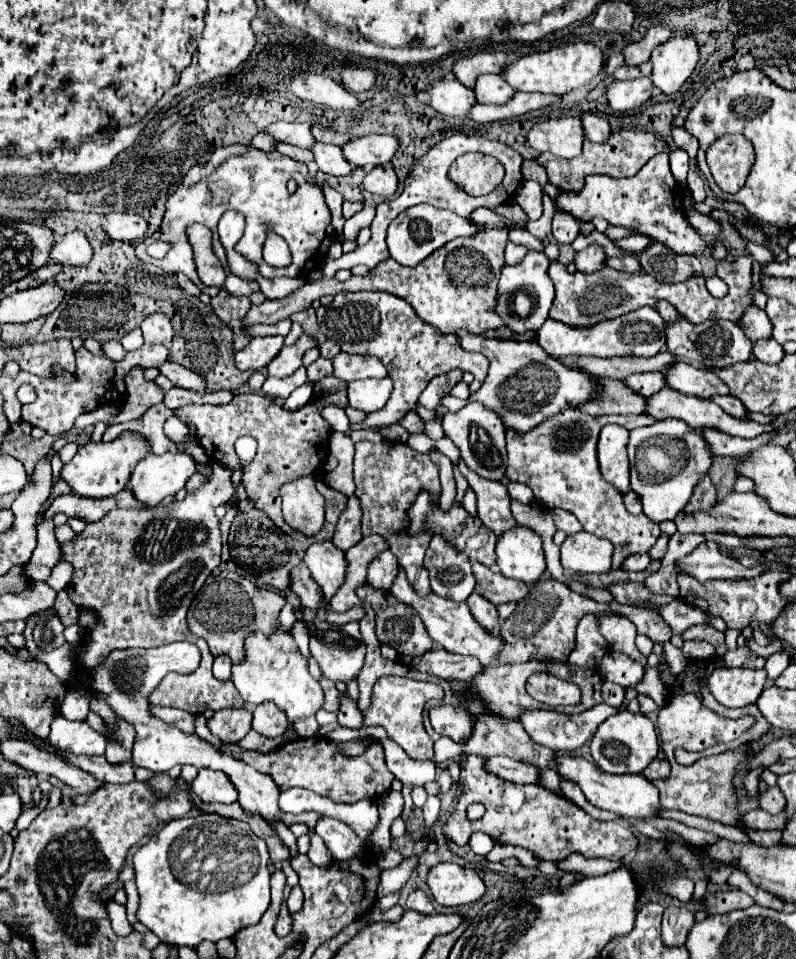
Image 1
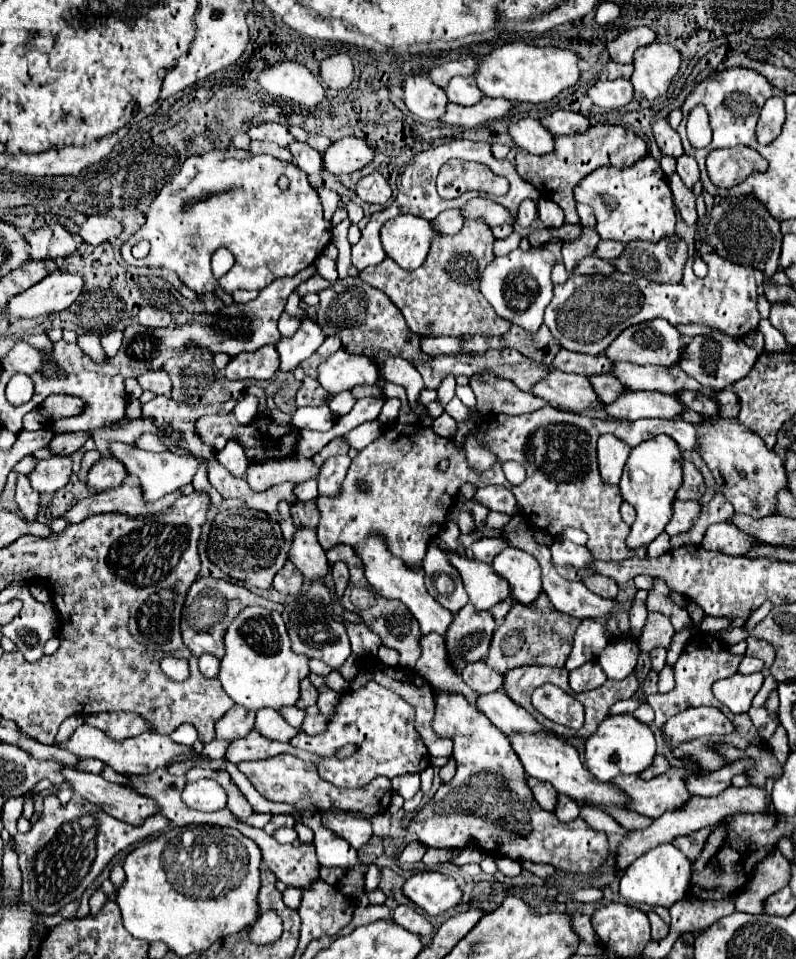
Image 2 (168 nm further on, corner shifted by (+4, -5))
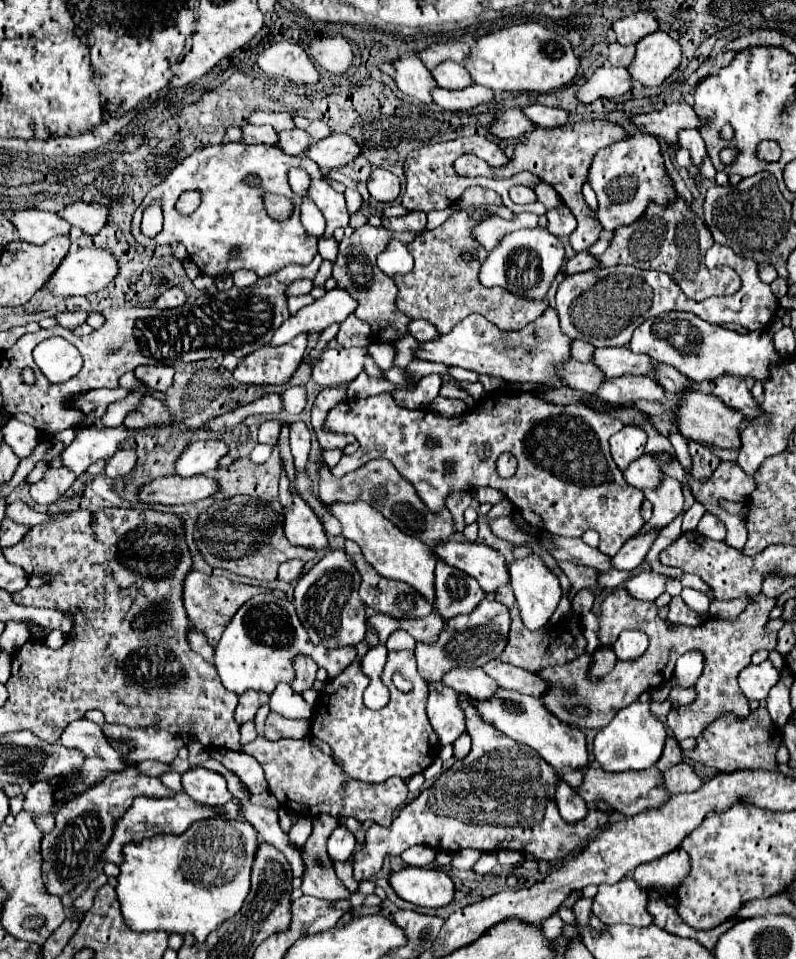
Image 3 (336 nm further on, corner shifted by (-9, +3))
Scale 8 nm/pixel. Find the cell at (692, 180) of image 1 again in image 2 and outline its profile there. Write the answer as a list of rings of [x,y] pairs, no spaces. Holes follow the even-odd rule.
[[[687,154],[679,156],[677,158],[677,174],[683,178],[683,182],[685,182],[687,188],[693,188],[693,184],[699,180],[697,162],[691,156],[687,156]]]

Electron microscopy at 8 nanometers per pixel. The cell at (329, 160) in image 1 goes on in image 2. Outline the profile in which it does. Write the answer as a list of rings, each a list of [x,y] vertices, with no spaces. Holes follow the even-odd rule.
[[[295,140],[295,142],[291,142],[287,146],[287,150],[293,154],[293,164],[297,168],[301,168],[303,172],[315,174],[315,172],[323,170],[323,166],[321,166],[321,154],[317,150],[313,150],[311,146]]]

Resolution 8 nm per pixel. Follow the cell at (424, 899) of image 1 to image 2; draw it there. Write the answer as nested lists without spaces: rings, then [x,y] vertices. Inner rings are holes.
[[[397,906],[391,914],[391,922],[399,924],[401,928],[405,928],[405,930],[421,936],[421,938],[427,938],[433,932],[433,926],[421,914],[411,910],[409,906]]]

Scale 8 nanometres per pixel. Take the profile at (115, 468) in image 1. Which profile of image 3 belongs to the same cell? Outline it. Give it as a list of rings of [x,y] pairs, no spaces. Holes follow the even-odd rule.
[[[120,448],[108,462],[106,462],[106,470],[104,474],[108,478],[118,478],[118,476],[126,476],[136,464],[136,452],[132,448]]]

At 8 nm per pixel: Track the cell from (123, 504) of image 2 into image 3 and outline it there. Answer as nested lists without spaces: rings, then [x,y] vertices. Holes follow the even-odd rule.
[[[162,476],[154,478],[142,490],[138,490],[138,500],[144,504],[188,504],[202,498],[208,498],[216,492],[218,484],[210,476],[192,476],[192,478],[178,478],[178,476]]]

